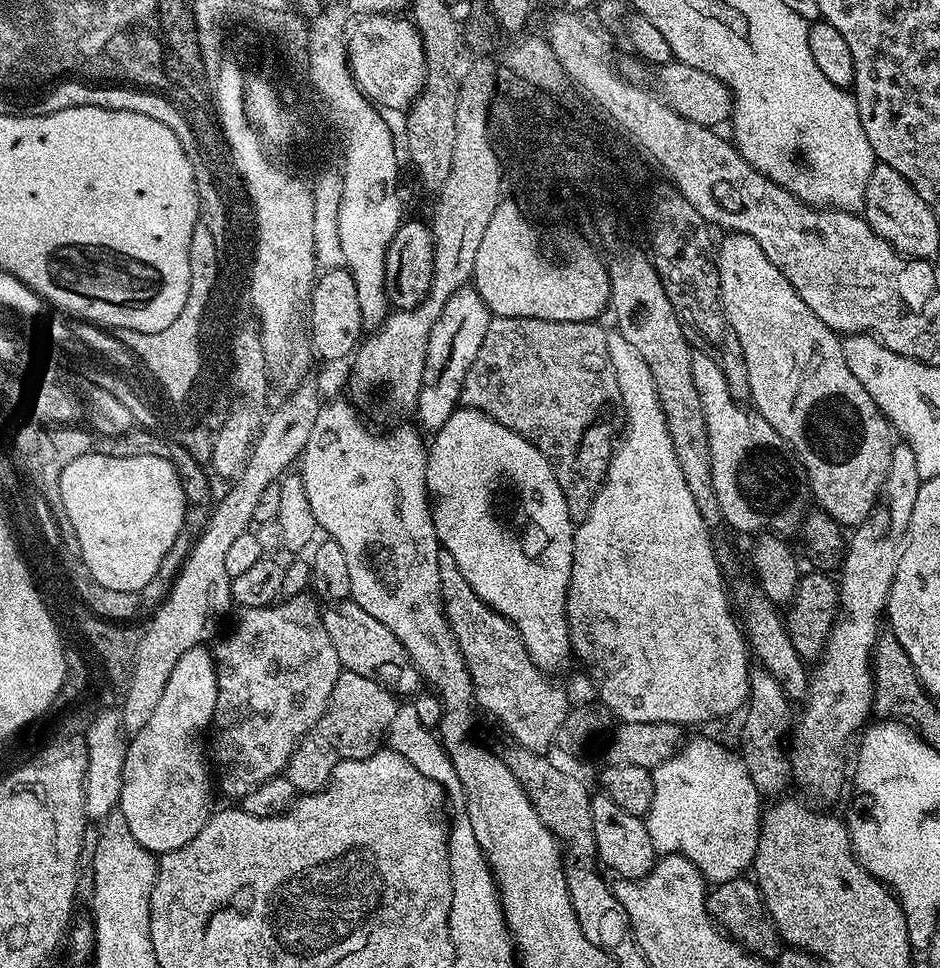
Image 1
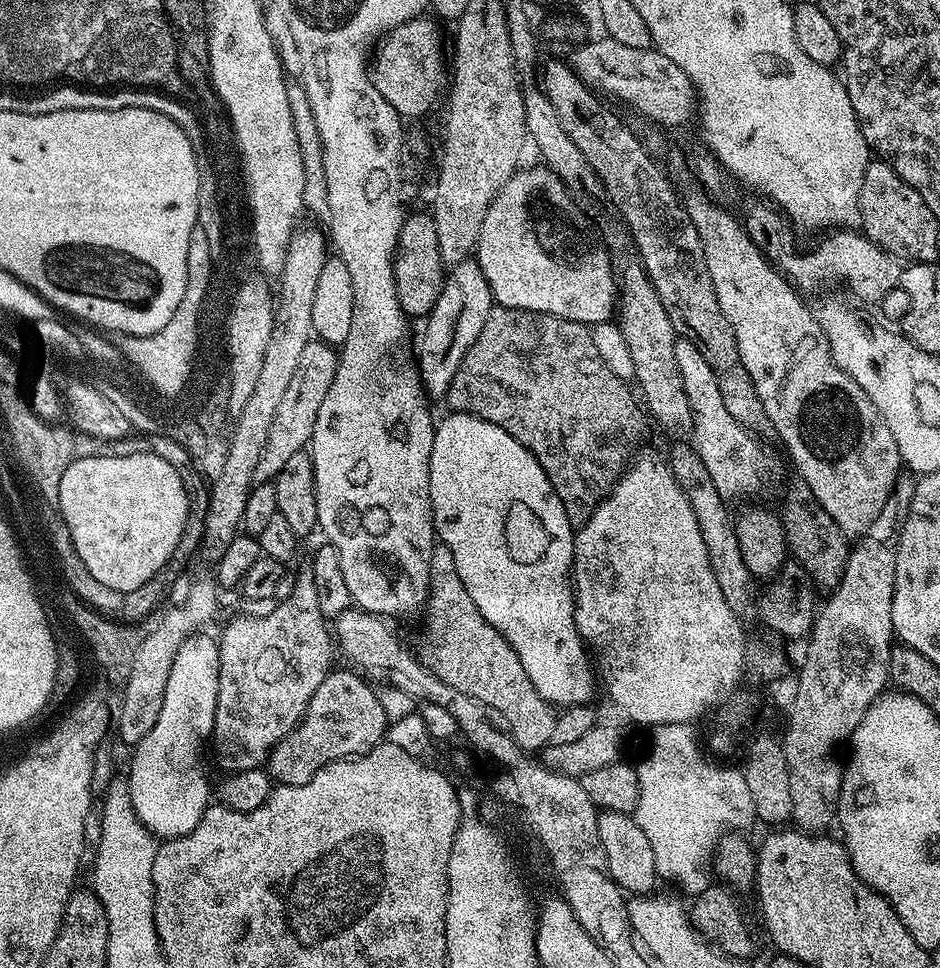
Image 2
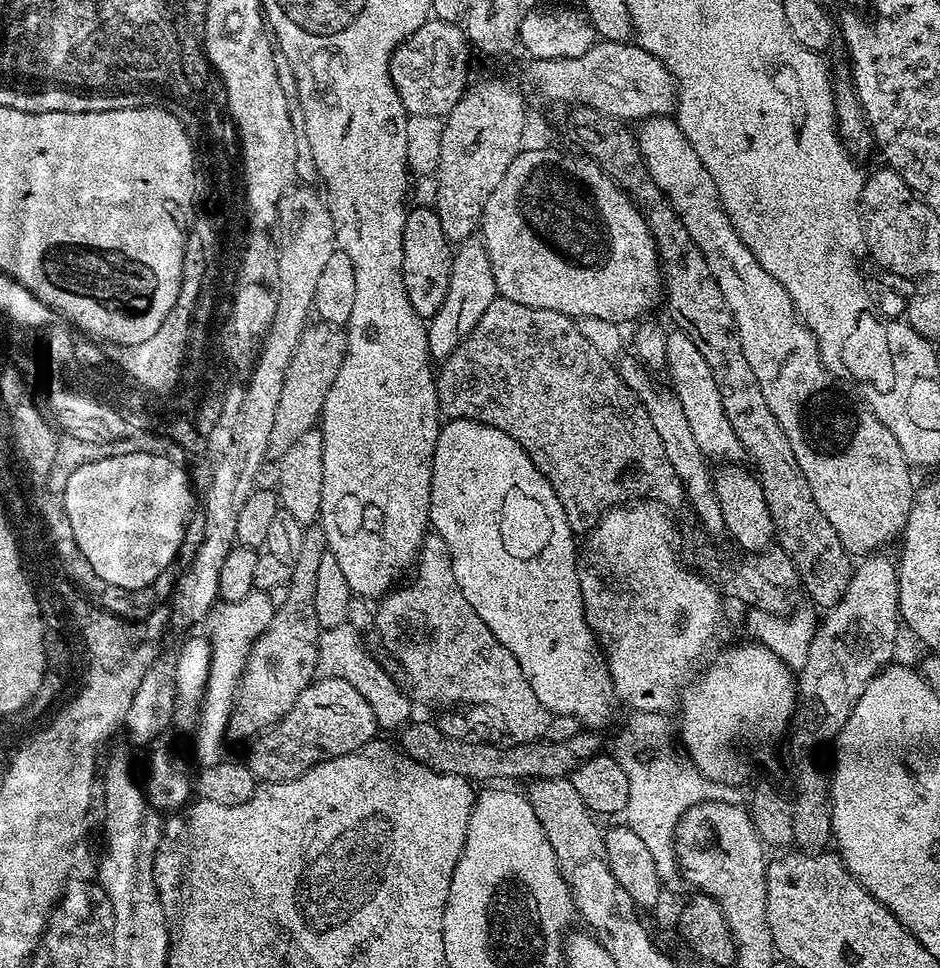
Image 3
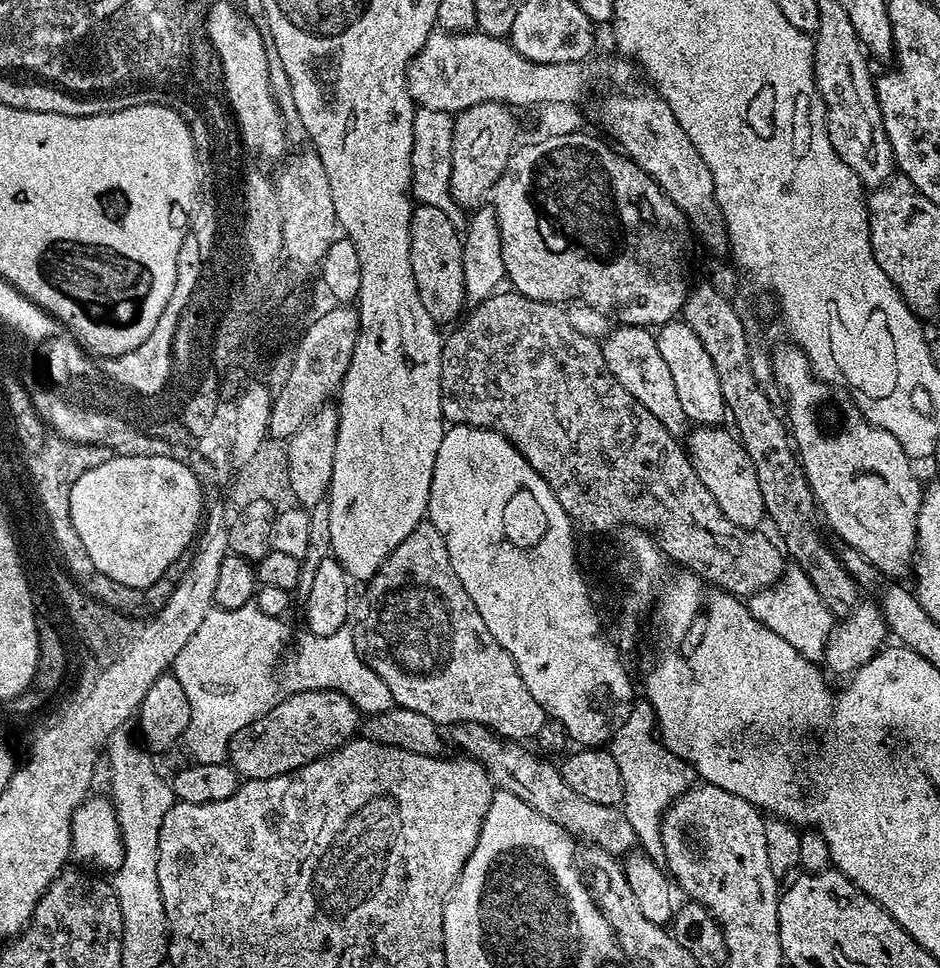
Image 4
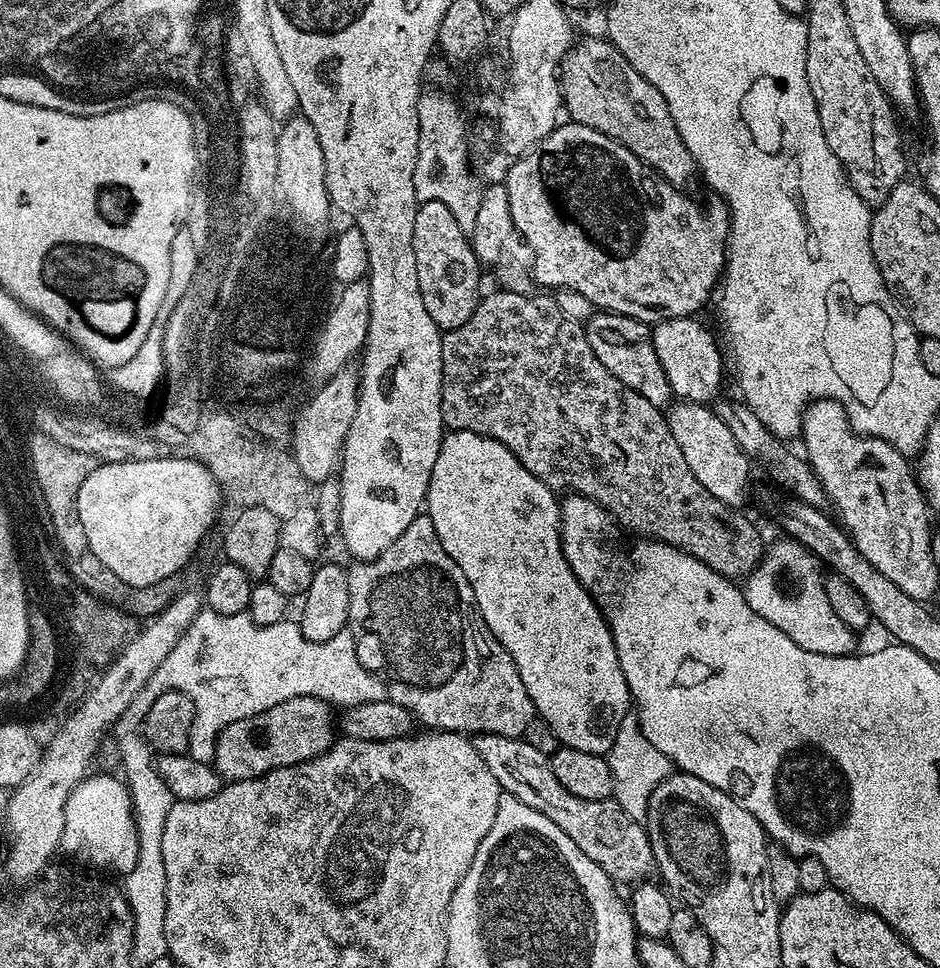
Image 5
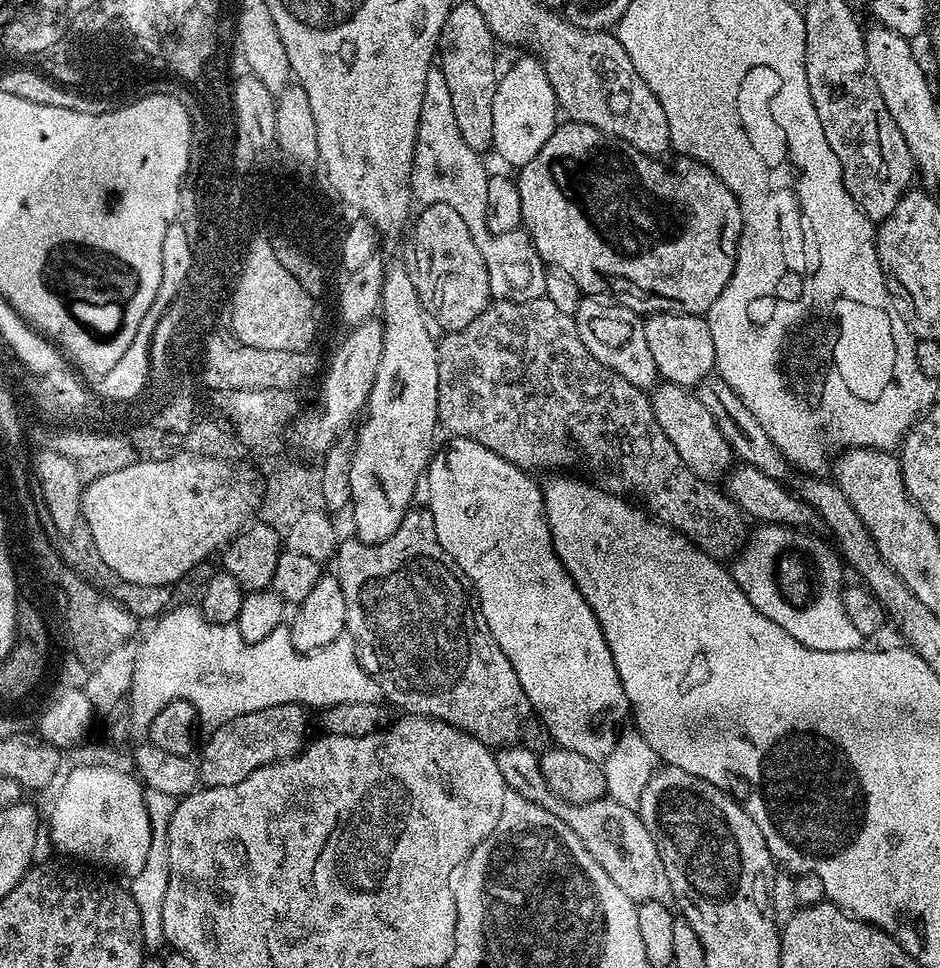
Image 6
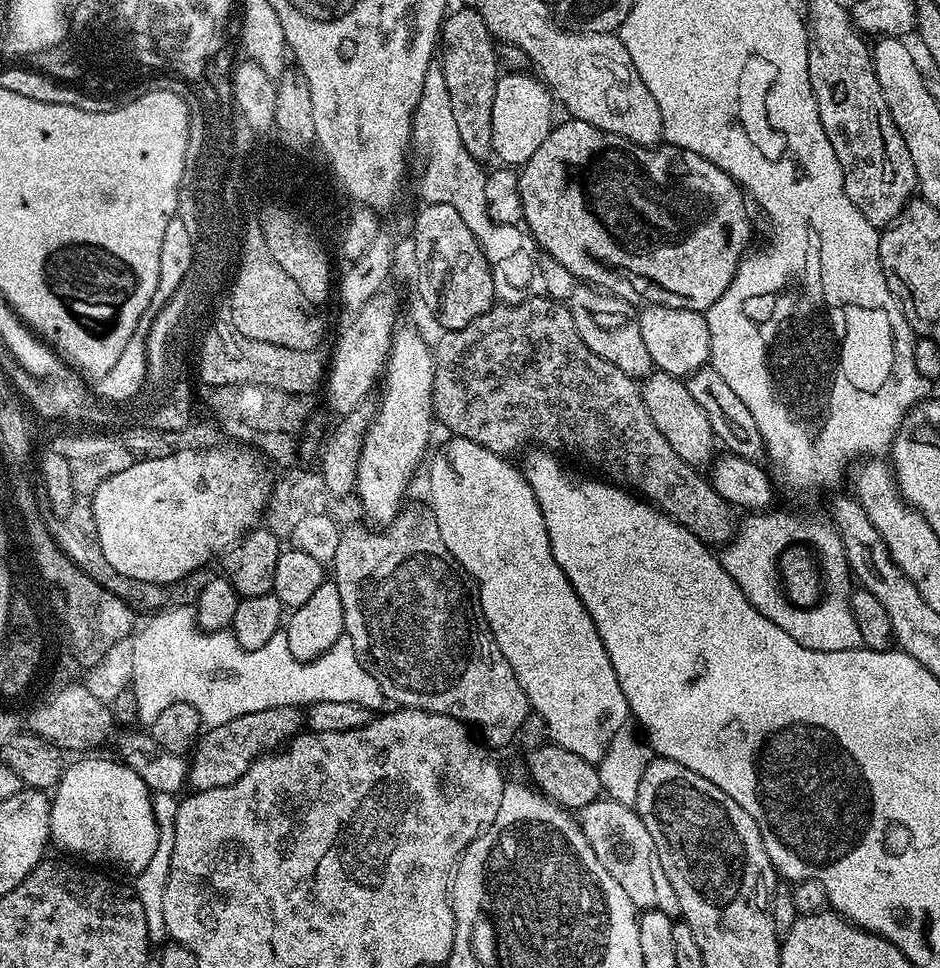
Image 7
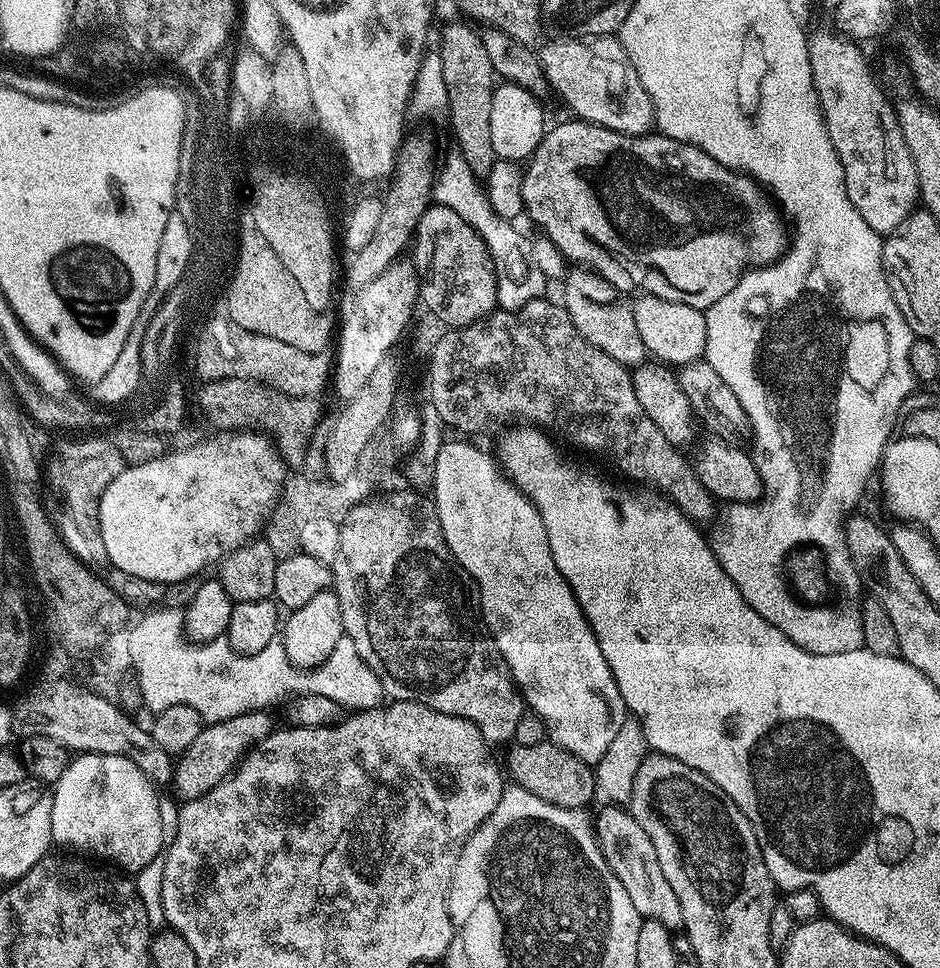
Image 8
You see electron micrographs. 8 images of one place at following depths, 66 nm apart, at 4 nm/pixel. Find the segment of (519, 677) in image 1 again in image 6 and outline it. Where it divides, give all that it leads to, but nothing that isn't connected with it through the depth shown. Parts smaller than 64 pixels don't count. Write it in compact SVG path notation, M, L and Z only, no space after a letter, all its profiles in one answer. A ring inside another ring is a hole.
M413 507L402 518L398 530L381 544L341 539L335 564L334 574L342 586L342 598L346 598L347 635L354 638L356 657L378 682L383 699L389 705L397 704L408 714L444 720L469 732L493 750L519 741L522 726L532 712L526 690L522 690L522 682L518 682L510 658L502 654L494 634L486 626L486 618L482 618L472 580L462 566L442 550L438 530L434 530L434 518L427 507Z

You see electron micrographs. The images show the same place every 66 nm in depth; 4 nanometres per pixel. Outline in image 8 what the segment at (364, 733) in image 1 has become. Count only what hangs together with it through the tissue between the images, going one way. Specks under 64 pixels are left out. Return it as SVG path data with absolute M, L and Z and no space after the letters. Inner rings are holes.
M261 710L238 714L222 722L205 723L202 734L198 734L198 739L192 743L190 750L186 750L184 755L175 761L171 782L171 787L176 788L175 795L184 802L202 798L210 790L214 790L214 786L232 775L245 753L253 746L261 744L274 730L274 724L267 715L267 711Z

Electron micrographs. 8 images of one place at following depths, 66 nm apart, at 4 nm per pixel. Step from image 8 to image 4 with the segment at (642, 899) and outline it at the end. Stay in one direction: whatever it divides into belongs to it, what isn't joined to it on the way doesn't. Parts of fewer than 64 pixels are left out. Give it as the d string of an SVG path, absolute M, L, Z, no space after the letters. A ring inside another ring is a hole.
M458 722L451 725L450 740L464 751L461 753L477 760L488 771L488 777L499 791L514 794L514 798L522 798L526 806L550 818L550 822L563 828L577 841L585 840L596 848L605 848L616 856L621 855L620 857L631 853L637 847L634 826L630 826L630 822L619 807L611 808L598 802L590 802L590 798L582 798L582 794L570 790L570 786L566 786L562 778L559 767L555 763L550 764L549 759L538 755L531 747L514 740L505 740L503 736L496 735L491 728L478 722Z

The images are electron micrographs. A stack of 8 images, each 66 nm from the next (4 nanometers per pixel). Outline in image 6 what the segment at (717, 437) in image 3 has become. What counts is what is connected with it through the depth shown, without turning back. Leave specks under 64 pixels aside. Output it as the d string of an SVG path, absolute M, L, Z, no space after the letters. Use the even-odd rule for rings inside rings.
M653 312L644 320L644 329L646 342L650 345L650 354L654 358L654 366L667 383L695 386L713 375L716 367L714 338L710 338L710 326L703 315L691 312Z

